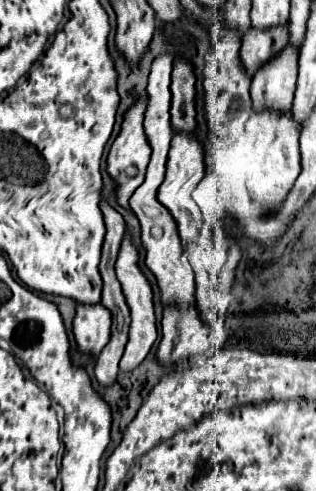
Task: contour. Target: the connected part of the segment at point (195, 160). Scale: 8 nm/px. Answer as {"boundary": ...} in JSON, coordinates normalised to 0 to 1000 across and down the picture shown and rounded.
{"boundary":[[[554,271],[547,287],[541,287],[535,324],[528,324],[528,356],[503,381],[503,409],[560,446],[566,479],[573,479],[579,495],[604,491],[636,462],[636,430],[617,418],[617,409],[604,405],[604,393],[623,381],[623,373],[642,365],[649,340],[655,340],[649,336],[649,303],[642,303],[642,291],[630,287],[630,279],[617,271]]]}

